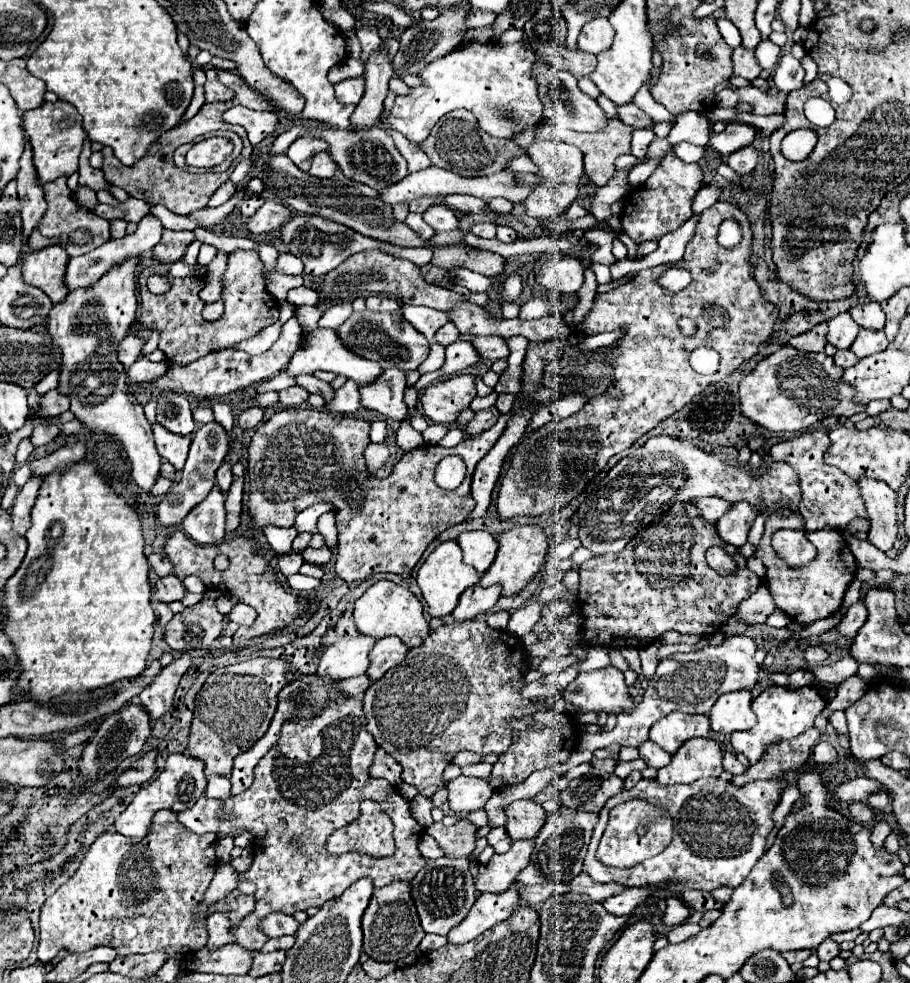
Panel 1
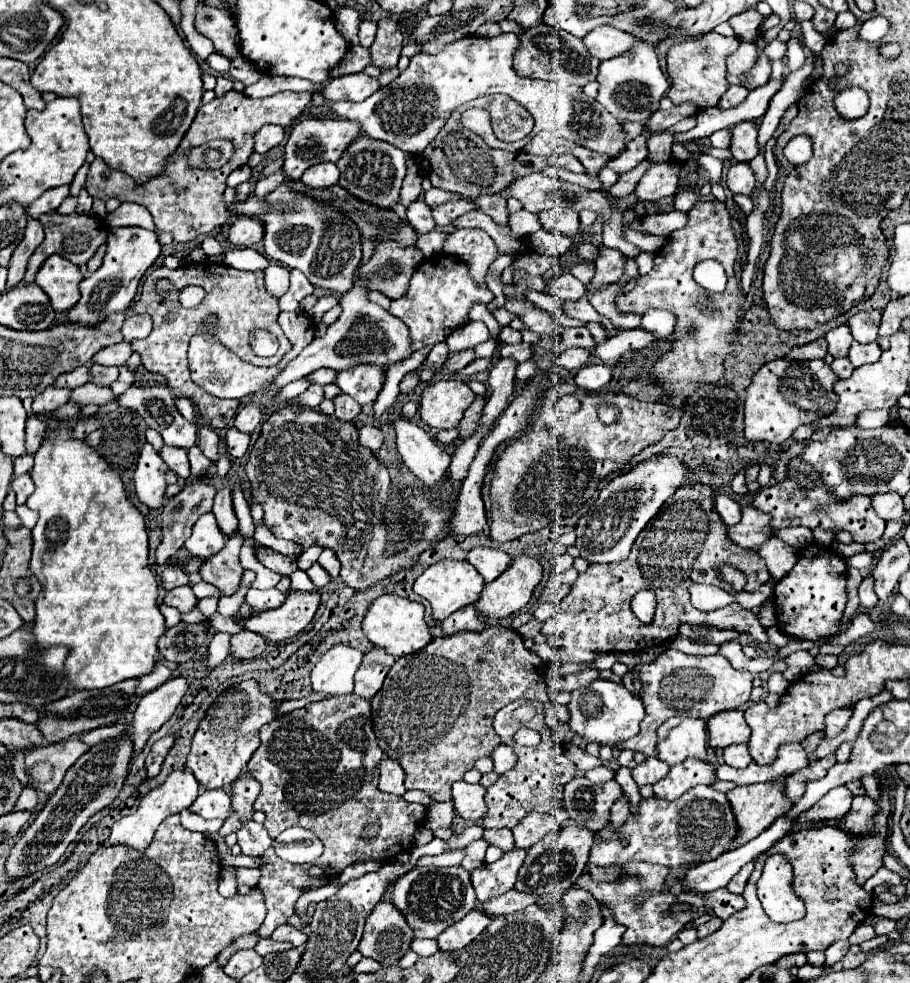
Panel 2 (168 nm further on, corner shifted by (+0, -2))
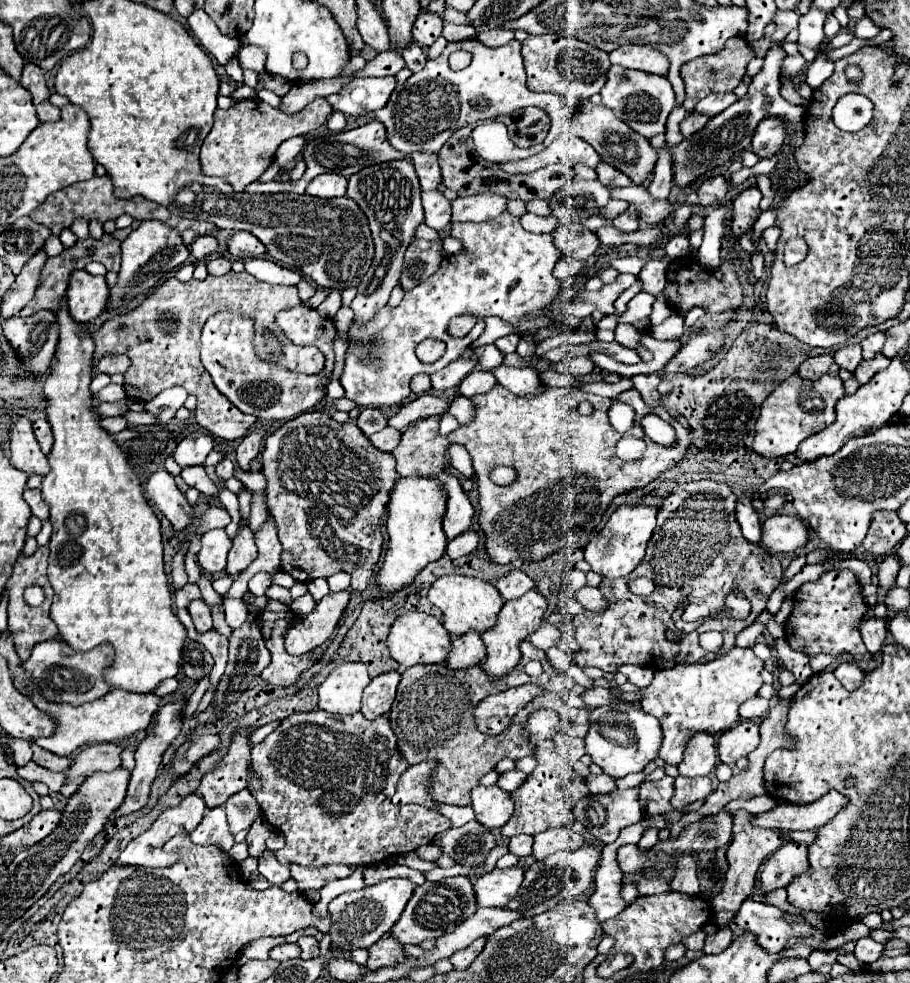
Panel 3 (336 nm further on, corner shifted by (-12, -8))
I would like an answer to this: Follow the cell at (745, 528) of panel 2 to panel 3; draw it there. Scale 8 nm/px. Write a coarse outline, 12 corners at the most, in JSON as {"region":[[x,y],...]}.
{"region":[[771,516],[763,548],[789,554],[803,548],[809,528],[799,516]]}

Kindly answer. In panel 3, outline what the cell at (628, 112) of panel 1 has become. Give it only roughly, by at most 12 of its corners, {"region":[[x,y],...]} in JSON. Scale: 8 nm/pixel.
{"region":[[713,92],[697,104],[695,112],[709,118],[737,102],[735,92]]}

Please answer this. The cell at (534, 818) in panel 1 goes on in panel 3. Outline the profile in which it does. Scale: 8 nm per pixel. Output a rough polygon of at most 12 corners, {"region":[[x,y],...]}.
{"region":[[569,826],[551,828],[535,836],[533,856],[545,860],[573,852],[585,838]]}

